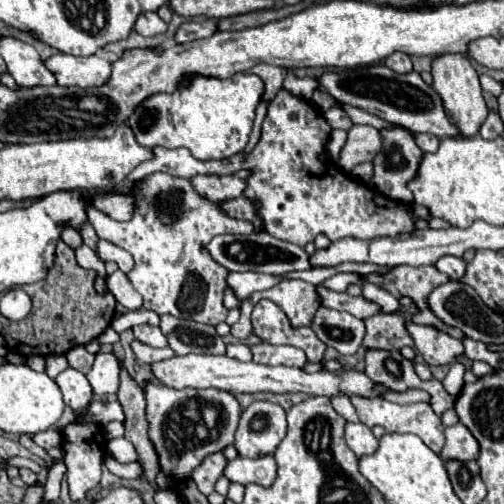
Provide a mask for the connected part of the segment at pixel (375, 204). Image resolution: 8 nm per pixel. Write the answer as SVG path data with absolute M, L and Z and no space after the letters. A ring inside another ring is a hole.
M284 88L268 106L268 114L262 122L262 134L256 148L248 154L234 154L226 160L196 160L186 148L154 148L154 158L142 162L128 174L128 182L138 182L154 172L166 172L180 178L192 178L196 174L228 176L238 170L250 170L246 180L244 196L248 200L258 200L260 206L256 214L264 222L264 232L274 238L306 246L314 242L318 234L328 236L332 242L340 238L382 238L396 236L402 232L416 230L414 222L418 218L430 220L426 206L416 206L416 202L392 202L384 194L376 194L370 186L354 180L333 162L324 162L320 156L326 150L330 138L330 124L324 116L306 100L296 98ZM330 169L339 169L339 172Z

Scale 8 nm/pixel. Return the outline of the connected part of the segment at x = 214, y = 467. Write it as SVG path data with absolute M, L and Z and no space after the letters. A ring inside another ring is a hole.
M216 452L216 454L210 454L210 456L194 470L192 478L194 478L194 482L196 482L196 486L198 486L198 490L200 490L202 494L208 496L208 494L214 492L214 484L216 484L216 480L222 476L226 464L228 464L226 456L224 456L222 452Z

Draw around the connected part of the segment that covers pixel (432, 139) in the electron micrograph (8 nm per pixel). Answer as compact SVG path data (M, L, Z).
M416 134L414 140L416 140L416 144L418 144L418 148L422 152L436 152L438 144L440 144L440 140L436 136L432 136L432 134Z

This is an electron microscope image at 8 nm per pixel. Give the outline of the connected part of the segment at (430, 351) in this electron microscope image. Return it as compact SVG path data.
M406 320L406 330L412 336L416 350L430 366L450 364L464 352L462 342L458 338L452 338L450 334L444 334L442 330L436 330L432 326L420 326L412 320Z

